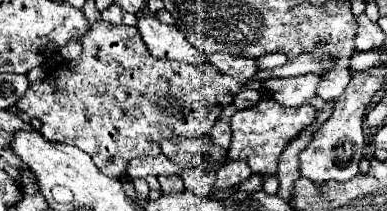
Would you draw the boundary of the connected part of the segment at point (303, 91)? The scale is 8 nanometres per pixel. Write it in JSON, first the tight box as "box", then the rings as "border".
{"box":[261,75,319,107],"border":[[[301,75],[301,77],[269,77],[263,79],[261,89],[275,101],[285,107],[299,107],[309,103],[315,97],[315,89],[319,85],[319,75]]]}

